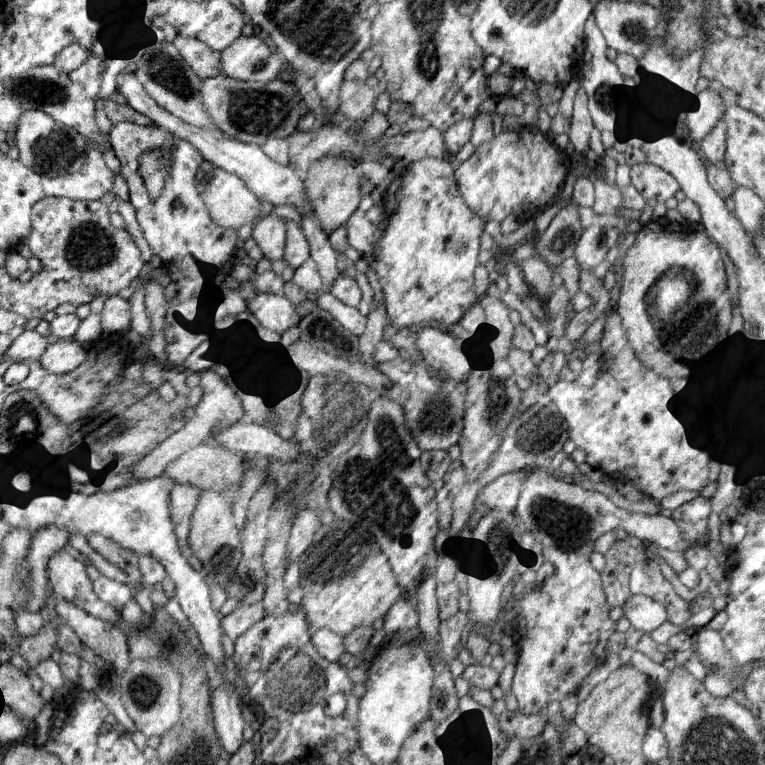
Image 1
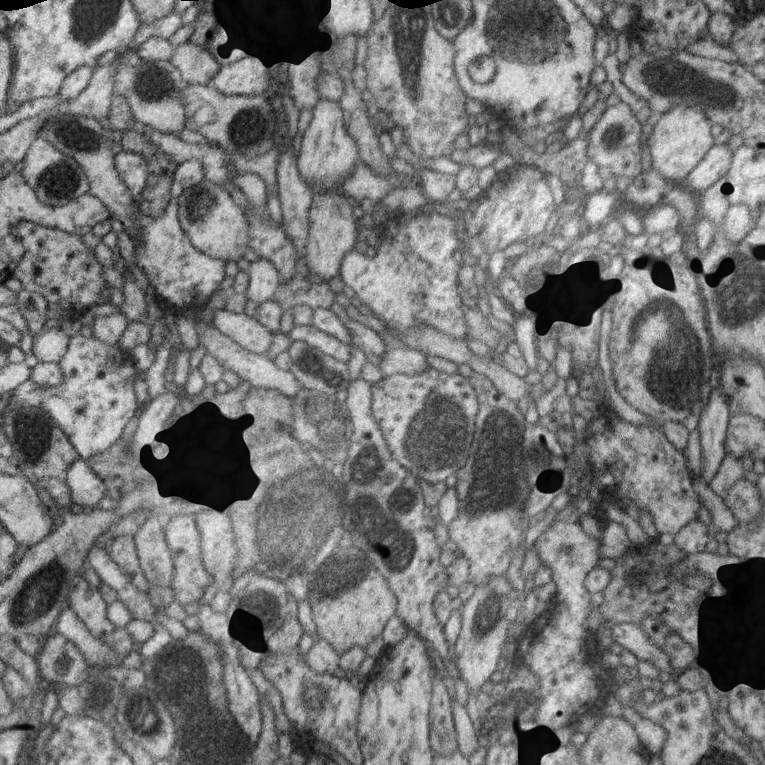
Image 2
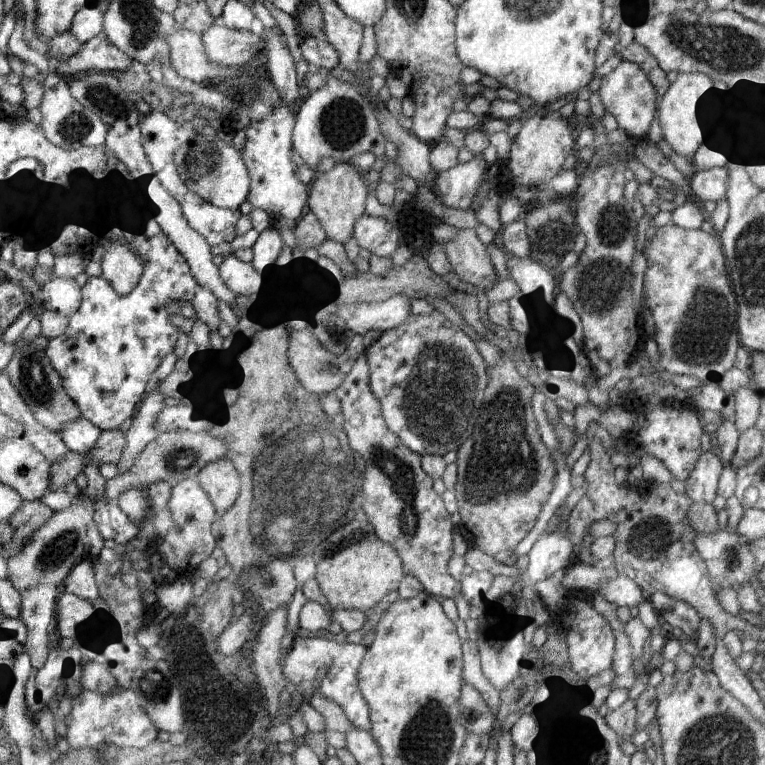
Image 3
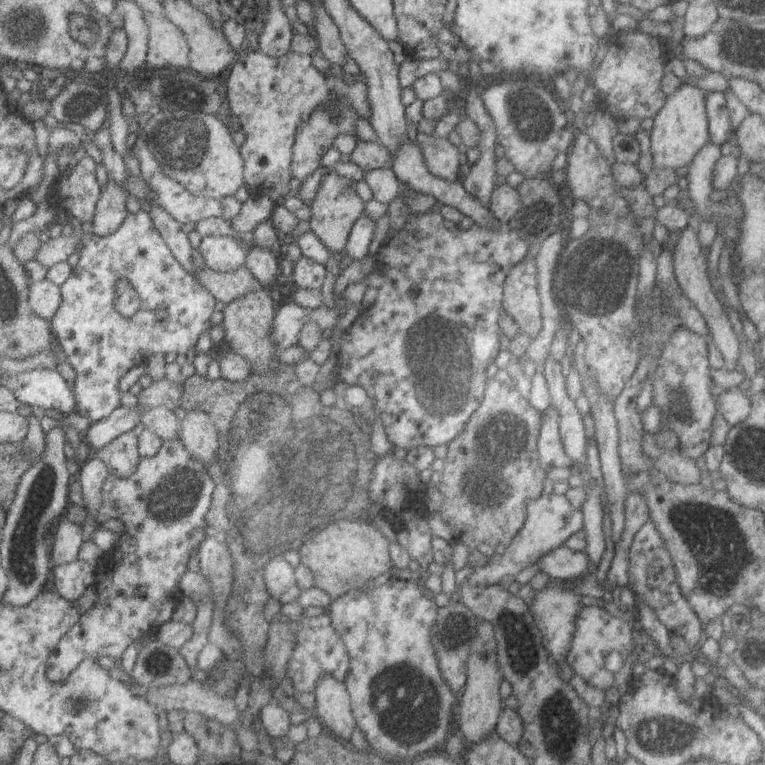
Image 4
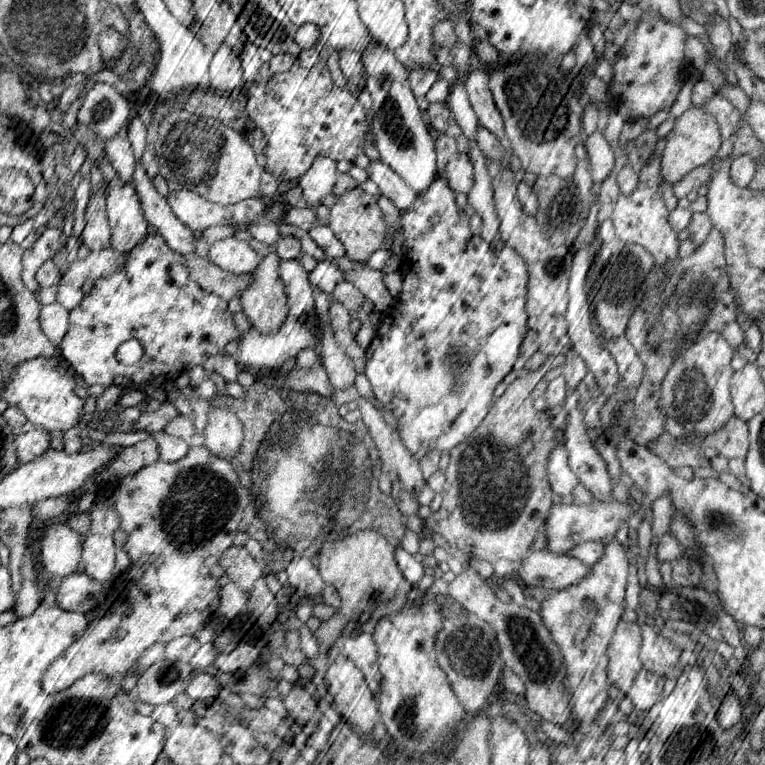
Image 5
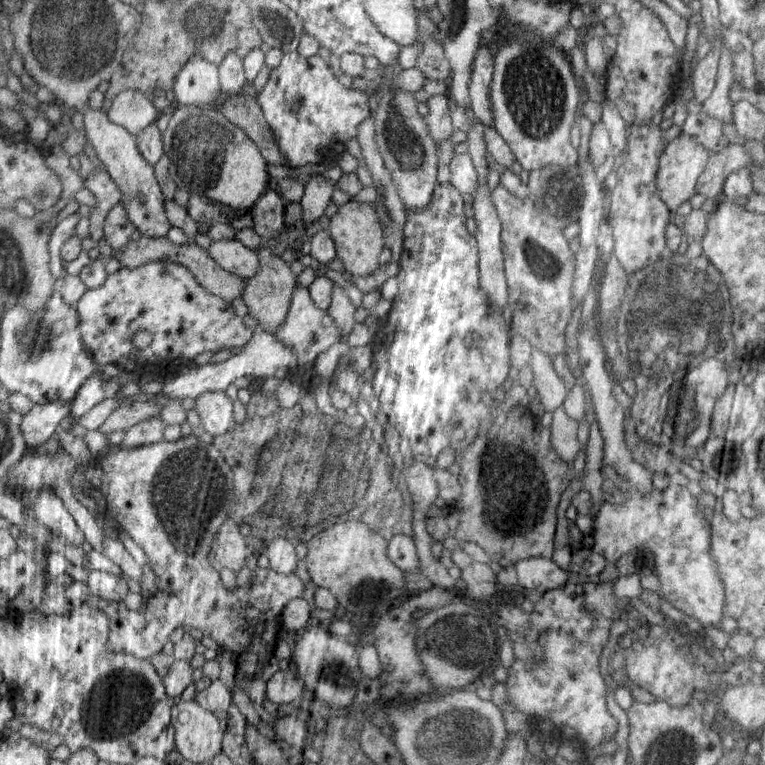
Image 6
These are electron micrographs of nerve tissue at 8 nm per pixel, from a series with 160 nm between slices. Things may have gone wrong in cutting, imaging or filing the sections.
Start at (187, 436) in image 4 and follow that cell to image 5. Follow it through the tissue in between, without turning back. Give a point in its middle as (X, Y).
(223, 431)

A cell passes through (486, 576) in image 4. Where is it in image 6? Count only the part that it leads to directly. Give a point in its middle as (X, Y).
(672, 526)

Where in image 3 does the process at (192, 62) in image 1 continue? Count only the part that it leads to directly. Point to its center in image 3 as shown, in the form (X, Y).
(192, 12)

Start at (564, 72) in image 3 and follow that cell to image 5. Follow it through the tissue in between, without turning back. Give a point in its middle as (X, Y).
(562, 13)

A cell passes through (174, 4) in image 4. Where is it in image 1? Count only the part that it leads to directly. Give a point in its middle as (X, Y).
(249, 60)

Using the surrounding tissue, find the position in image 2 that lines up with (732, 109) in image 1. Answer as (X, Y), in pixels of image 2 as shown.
(744, 149)

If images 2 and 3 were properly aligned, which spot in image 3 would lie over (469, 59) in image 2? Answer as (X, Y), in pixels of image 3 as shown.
(473, 31)

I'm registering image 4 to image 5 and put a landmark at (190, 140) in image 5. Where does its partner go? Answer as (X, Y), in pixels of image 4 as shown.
(178, 130)

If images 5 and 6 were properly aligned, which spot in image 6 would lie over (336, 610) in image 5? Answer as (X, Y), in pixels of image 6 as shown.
(319, 608)

